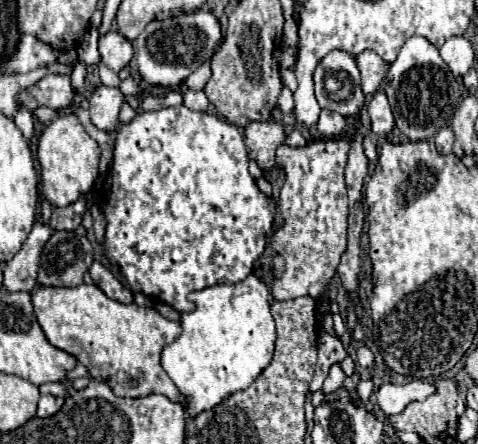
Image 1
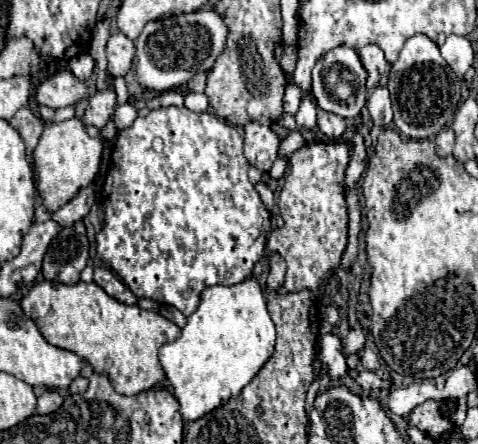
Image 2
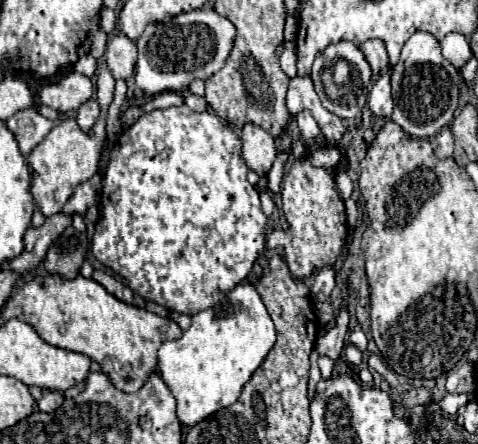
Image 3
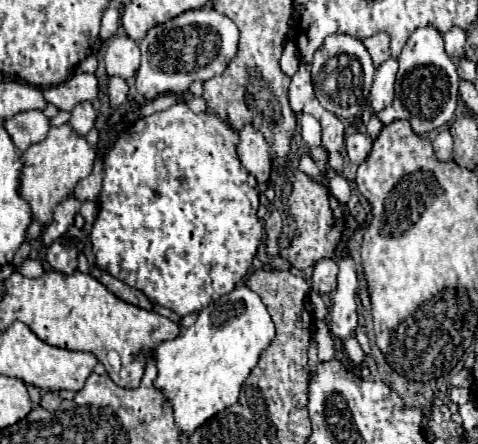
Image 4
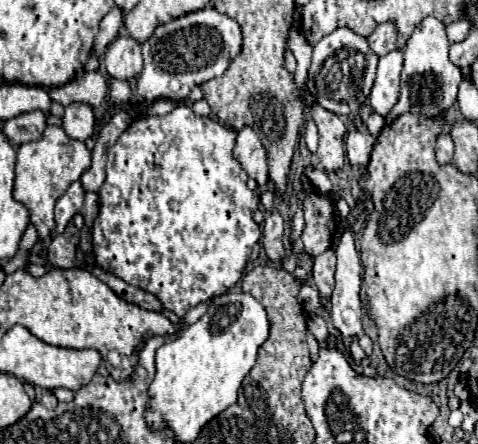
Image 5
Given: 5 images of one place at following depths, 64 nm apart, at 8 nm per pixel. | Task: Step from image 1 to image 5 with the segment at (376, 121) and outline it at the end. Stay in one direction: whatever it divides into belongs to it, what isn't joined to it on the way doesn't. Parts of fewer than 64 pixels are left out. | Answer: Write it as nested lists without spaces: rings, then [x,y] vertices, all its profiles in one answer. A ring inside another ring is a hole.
[[[402,48],[388,52],[378,62],[376,80],[370,92],[370,104],[372,104],[372,110],[378,112],[380,116],[386,116],[398,100],[400,70],[402,70]]]

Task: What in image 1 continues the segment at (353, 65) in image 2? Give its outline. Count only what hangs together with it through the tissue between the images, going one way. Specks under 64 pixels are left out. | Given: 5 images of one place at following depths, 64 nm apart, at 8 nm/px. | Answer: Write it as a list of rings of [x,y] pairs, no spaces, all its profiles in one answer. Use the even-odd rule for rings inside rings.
[[[334,50],[320,60],[314,70],[314,86],[320,108],[334,110],[346,118],[354,116],[364,102],[356,62],[342,50]]]

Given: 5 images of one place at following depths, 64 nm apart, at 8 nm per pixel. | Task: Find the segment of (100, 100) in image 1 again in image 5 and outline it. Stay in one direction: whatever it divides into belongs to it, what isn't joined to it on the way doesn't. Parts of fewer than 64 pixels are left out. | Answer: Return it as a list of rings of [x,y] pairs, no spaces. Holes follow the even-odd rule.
[[[70,104],[64,112],[64,130],[76,140],[90,138],[94,132],[94,112],[90,104]]]

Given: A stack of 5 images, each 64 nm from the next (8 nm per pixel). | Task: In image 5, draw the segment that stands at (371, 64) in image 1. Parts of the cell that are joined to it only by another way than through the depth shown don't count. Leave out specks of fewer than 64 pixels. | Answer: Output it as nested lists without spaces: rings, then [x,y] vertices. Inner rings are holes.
[[[390,22],[380,24],[370,36],[368,36],[368,44],[372,48],[372,52],[376,52],[376,56],[386,56],[396,42],[396,26]]]

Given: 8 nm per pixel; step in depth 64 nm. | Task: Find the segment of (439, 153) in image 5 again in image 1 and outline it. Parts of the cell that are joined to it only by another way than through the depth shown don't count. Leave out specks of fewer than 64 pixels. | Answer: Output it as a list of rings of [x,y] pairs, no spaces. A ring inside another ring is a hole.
[[[450,126],[440,128],[440,132],[436,134],[436,148],[440,154],[450,154],[452,152],[452,144],[454,144],[454,132]]]

